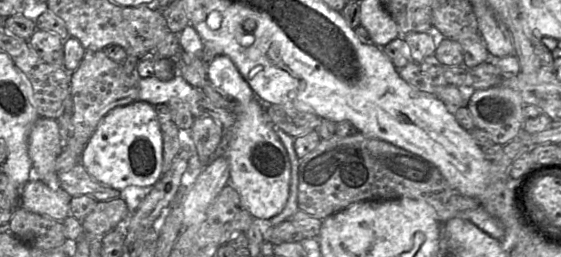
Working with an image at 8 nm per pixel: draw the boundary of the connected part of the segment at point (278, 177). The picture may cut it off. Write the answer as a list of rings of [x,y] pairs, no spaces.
[[[216,55],[208,60],[207,75],[216,87],[238,103],[227,155],[230,184],[239,193],[244,207],[254,219],[269,220],[284,209],[289,198],[291,163],[286,148],[267,115],[267,105],[257,98],[228,56]]]

